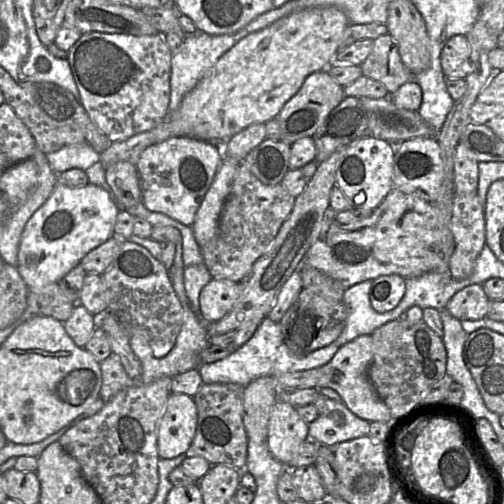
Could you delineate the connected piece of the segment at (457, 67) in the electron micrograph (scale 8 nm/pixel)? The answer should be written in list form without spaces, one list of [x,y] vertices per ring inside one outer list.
[[[465,35],[451,37],[441,51],[441,67],[446,78],[465,79],[470,72],[470,46]]]

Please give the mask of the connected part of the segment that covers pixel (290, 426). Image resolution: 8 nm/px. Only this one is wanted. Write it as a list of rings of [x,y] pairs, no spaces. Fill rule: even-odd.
[[[279,399],[271,410],[268,423],[266,446],[269,452],[286,466],[296,449],[308,440],[308,426],[295,407]]]

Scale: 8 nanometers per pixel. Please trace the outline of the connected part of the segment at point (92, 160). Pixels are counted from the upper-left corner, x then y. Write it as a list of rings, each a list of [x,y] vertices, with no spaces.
[[[87,143],[65,146],[56,152],[46,154],[46,157],[57,174],[73,168],[85,171],[100,160],[100,154]]]

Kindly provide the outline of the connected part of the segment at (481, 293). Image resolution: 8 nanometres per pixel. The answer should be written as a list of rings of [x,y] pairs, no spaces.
[[[472,284],[459,290],[446,309],[459,321],[480,320],[488,317],[490,301],[482,284]]]

